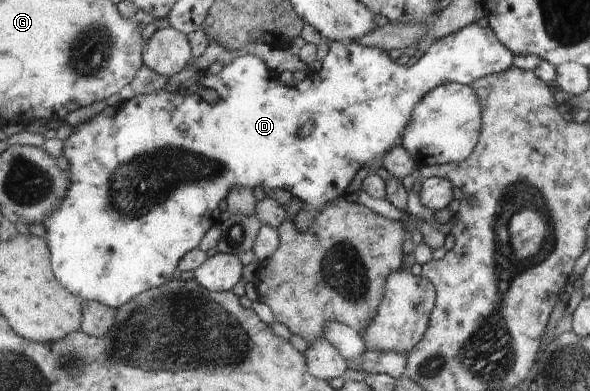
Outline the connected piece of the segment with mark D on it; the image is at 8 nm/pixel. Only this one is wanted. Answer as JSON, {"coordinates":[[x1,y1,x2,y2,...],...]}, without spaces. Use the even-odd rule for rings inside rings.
{"coordinates":[[477,22,434,42,413,66,407,66,407,64,399,66,389,57,387,51,377,47,366,47,357,41,330,41,328,47,329,53,322,61,321,70,309,72,305,80,297,82,293,87,285,85,277,78,268,76,268,65,259,57,243,55,224,65,217,76,208,71,203,72,204,80,201,80,204,87,203,93,180,94,179,90,161,89,151,94,135,95,120,104,120,108,113,116,99,114,91,117,88,121,72,126,72,133,63,140,61,154,67,158,69,163,67,196,60,200,59,206,44,224,47,229,45,239,51,250,53,272,60,283,80,300,97,301,118,309,150,288,157,288,171,282,173,272,179,266,180,260,190,250,199,246,199,242,203,240,206,232,231,216,228,210,221,211,215,210,215,208,217,208,217,202,221,202,229,194,229,190,233,191,233,188,237,187,249,187,253,190,255,186,266,184,272,189,288,190,299,199,301,204,304,204,300,206,301,211,295,216,294,222,299,232,305,232,310,225,315,224,315,220,325,208,335,203,341,196,349,196,347,192,349,192,349,188,353,188,353,180,357,180,357,176,361,176,361,168,370,168,372,171,385,168,385,155,389,150,401,146,403,133,409,124,413,108,427,92,445,83,470,85,484,76,507,71,509,67,513,66,513,57,515,56,496,36,490,26,481,27]]}

